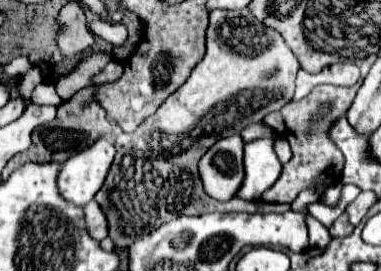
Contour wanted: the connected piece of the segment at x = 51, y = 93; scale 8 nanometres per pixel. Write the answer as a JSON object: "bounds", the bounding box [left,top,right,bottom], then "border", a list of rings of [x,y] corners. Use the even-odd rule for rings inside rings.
{"bounds":[31,82,63,107],"border":[[[42,82],[38,84],[31,95],[32,103],[39,105],[53,105],[58,107],[63,103],[55,91],[53,84]],[[52,86],[52,87],[49,87]]]}

